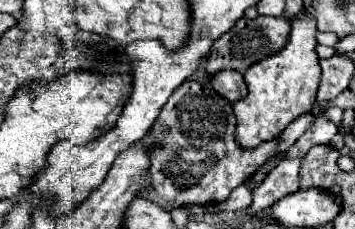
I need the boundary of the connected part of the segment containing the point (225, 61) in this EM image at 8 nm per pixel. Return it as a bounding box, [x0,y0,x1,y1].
[207,16,289,74]

